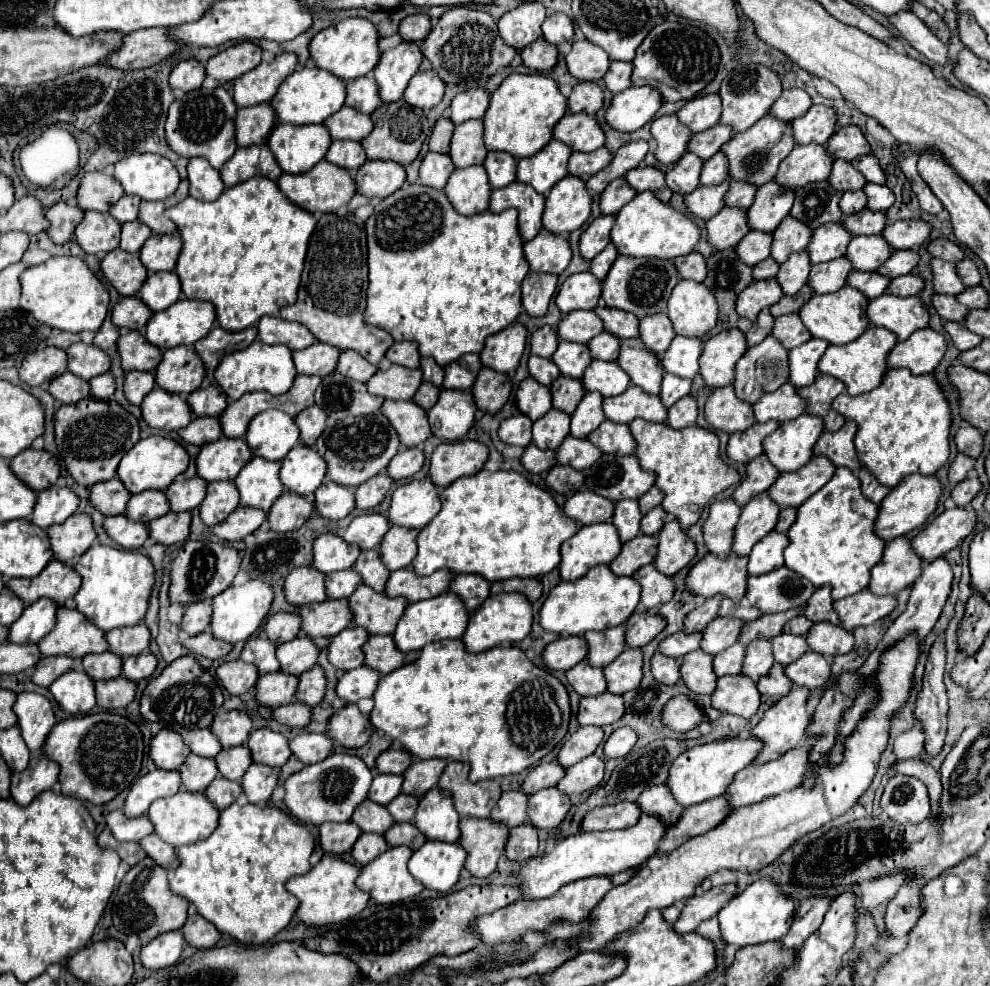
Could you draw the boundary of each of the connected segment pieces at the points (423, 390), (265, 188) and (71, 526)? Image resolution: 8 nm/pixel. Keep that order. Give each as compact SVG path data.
M422 383L418 393L414 395L414 401L422 407L422 409L430 409L436 401L438 401L438 393L440 393L440 387L434 387L432 383Z
M252 177L240 185L228 187L216 201L198 201L186 197L176 207L166 211L178 225L184 247L176 265L176 273L182 281L182 291L188 299L206 299L214 303L218 323L226 331L242 331L256 325L264 315L278 315L280 307L296 301L300 275L304 269L304 257L308 253L308 241L316 229L316 217L288 201L276 181L266 177Z
M74 513L64 523L48 527L48 535L54 557L66 565L72 565L80 555L84 555L96 539L92 517L86 513Z

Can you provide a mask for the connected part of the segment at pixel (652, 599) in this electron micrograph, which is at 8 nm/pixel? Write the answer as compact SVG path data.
M652 563L644 565L634 573L634 579L642 585L642 599L640 603L648 611L656 611L658 605L668 603L674 593L674 581L668 575L662 575Z

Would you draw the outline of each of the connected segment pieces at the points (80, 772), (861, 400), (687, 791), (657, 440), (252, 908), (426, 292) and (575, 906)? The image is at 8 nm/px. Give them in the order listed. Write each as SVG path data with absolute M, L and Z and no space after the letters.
M92 713L56 723L44 743L44 755L60 765L58 779L64 795L104 805L136 779L144 759L144 739L140 727L128 717Z
M888 369L880 387L860 397L842 393L832 407L858 423L856 451L862 467L886 485L896 487L906 475L934 475L950 457L952 409L934 375L912 375L910 369Z
M746 737L746 739L720 739L720 741L712 741L706 745L696 745L684 753L680 753L670 771L668 771L668 781L666 785L670 787L672 797L676 797L678 805L682 807L690 807L696 803L704 803L708 799L720 797L726 793L728 785L732 783L734 775L744 769L744 765L748 765L762 749L762 743L754 737Z
M634 419L630 423L630 429L638 443L636 457L642 469L656 473L656 487L666 493L662 501L664 511L676 515L684 531L700 519L702 509L712 501L714 495L740 481L738 471L722 461L720 441L716 433L704 427L694 425L684 429L672 429L668 423L650 423L644 419Z
M232 803L230 807L220 811L220 825L208 839L178 847L180 865L170 877L170 889L176 895L186 897L202 917L218 927L220 933L232 935L244 945L264 945L292 921L300 903L296 901L296 897L292 897L292 893L284 889L284 883L290 877L304 875L312 869L310 855L314 847L314 835L278 807Z
M404 183L396 193L382 199L366 221L370 267L366 323L386 329L394 341L416 341L420 355L434 357L442 367L466 353L480 353L486 337L512 325L520 313L520 285L530 265L524 257L524 241L518 233L516 217L516 209L466 217L454 211L440 189Z
M586 877L584 881L572 881L572 885L564 885L564 889L558 889L558 893L554 893L548 899L516 901L508 907L494 911L492 915L478 917L476 923L472 923L472 929L476 929L476 935L480 937L480 941L484 945L502 945L502 941L518 941L528 931L544 933L548 929L548 925L558 923L558 921L580 923L592 913L592 909L612 889L612 883L608 883L608 881L610 881L608 877Z

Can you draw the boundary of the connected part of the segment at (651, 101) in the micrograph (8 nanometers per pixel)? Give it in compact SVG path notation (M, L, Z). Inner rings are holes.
M630 87L618 95L614 95L608 111L606 121L622 133L632 133L644 127L660 109L662 97L658 89L646 87Z

